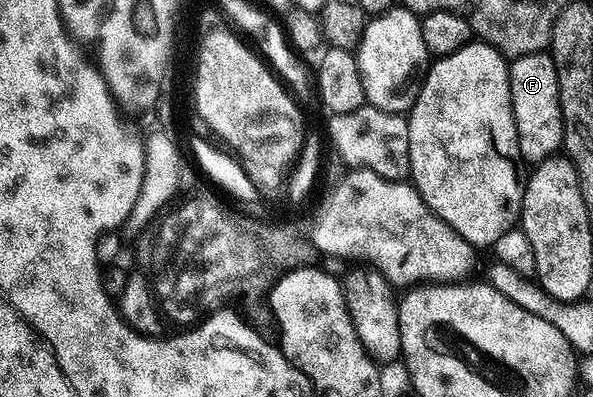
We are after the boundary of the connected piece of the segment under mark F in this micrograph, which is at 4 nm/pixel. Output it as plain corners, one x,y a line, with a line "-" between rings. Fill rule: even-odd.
547,50
526,53
509,62
508,76
521,160
528,165
541,163
564,146
562,105
558,97
558,73
554,69
554,61

